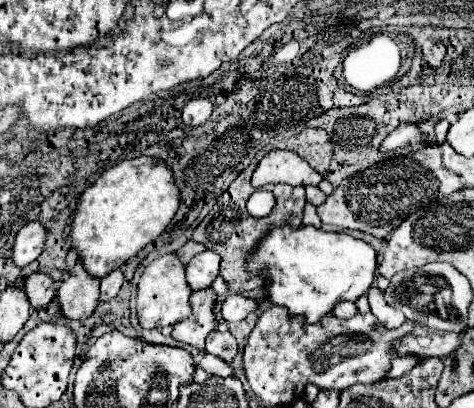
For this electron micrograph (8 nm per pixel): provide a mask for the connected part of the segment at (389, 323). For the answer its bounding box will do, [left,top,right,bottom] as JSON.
[368,287,406,329]

